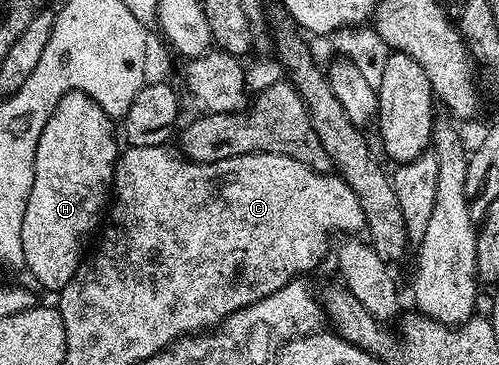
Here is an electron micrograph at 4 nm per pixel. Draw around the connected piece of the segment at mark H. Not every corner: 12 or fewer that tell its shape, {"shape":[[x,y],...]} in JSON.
{"shape":[[90,95],[35,148],[24,269],[64,291],[102,225],[119,153]]}

